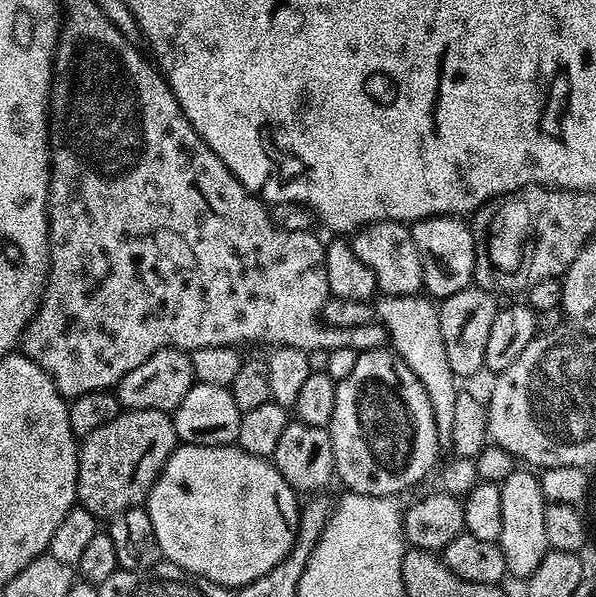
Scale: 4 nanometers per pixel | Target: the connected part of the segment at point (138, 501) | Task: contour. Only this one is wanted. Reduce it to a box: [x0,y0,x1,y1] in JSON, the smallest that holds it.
[77,410,179,517]

